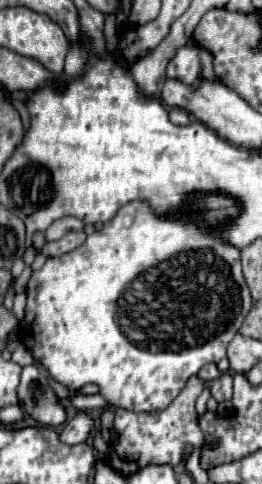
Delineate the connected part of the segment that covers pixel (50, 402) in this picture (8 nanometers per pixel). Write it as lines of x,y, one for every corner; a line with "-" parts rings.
33,364
25,366
21,372
17,398
21,410
39,424
59,428
67,420
67,412
59,396
49,386
49,378

